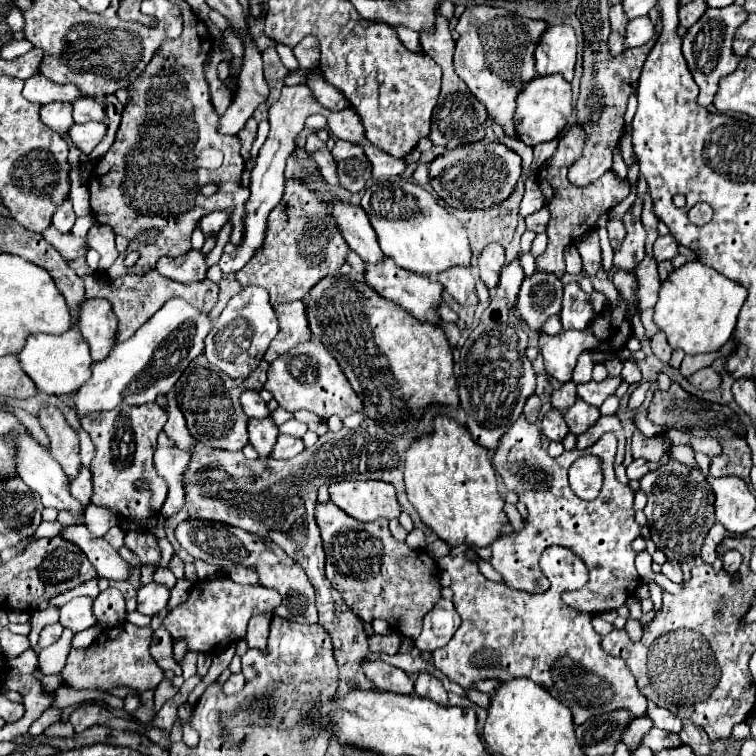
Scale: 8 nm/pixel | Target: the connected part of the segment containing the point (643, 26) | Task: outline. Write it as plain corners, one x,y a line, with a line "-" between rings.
638,17
628,21
626,27
626,37
624,37
624,45
626,47
640,47
644,43
648,43
648,39
652,39
654,35
654,25
648,17

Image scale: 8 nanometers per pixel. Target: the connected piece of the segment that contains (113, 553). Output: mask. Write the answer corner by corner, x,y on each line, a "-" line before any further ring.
66,525
60,531
60,537
76,543
96,567
100,577
118,581
128,579
128,563
122,561
116,549
112,549
104,539
94,537
84,525

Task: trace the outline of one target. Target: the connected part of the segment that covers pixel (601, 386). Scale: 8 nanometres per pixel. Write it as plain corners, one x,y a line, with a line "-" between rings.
608,377
608,381
602,381
602,383
596,383
596,381
588,381
588,383
578,383
578,395
590,403
590,405
596,405
600,407
602,401
612,395
616,391
616,387
620,385
620,377

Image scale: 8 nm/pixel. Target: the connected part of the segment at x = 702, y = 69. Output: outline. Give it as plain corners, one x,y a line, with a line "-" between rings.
736,3
722,7
722,9
706,9
706,13
696,21
696,25
692,25
686,35
682,37
682,53
684,59
688,63
688,69
696,81
696,85
700,87
700,95
698,95
698,103
704,107
712,105
712,99
718,91
718,83
724,75
730,75
732,71
736,71
738,63
742,57
738,57
732,51
732,39
736,29
748,19
748,13
744,11
744,7
738,7

